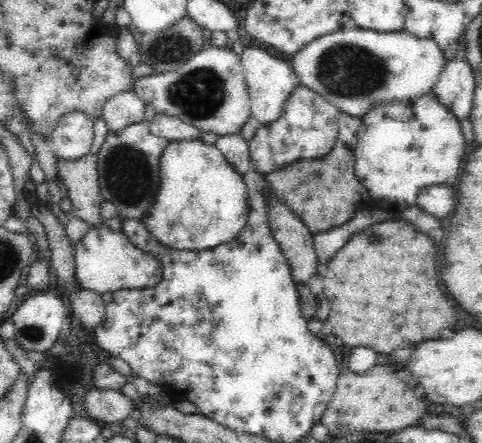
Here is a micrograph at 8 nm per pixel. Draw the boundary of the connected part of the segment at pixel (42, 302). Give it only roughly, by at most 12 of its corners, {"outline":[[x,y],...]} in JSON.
{"outline":[[57,292],[23,297],[14,312],[22,350],[48,350],[69,318]]}

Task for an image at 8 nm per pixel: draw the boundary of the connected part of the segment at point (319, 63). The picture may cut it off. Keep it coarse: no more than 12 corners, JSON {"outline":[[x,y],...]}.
{"outline":[[360,27],[292,56],[299,84],[361,117],[433,90],[432,37]]}

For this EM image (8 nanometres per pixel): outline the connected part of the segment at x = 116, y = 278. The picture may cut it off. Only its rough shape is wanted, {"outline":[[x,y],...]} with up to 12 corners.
{"outline":[[115,224],[92,227],[75,254],[79,287],[151,288],[162,264]]}

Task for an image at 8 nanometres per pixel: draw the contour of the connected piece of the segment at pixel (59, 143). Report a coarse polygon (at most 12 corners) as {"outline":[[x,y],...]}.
{"outline":[[64,113],[48,141],[57,162],[89,154],[94,119]]}

